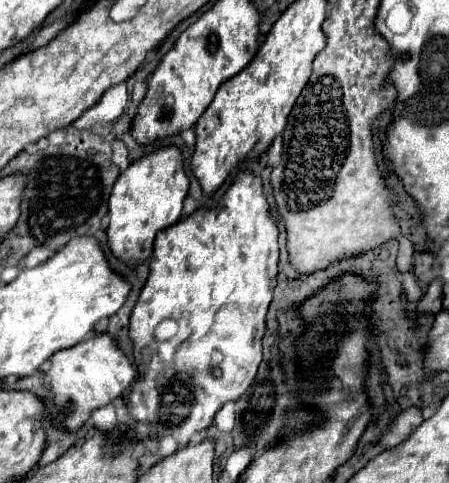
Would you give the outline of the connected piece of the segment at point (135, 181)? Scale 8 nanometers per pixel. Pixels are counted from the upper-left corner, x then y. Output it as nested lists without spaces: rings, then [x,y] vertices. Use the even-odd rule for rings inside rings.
[[[176,145],[158,147],[156,151],[132,161],[116,179],[110,195],[108,245],[112,253],[128,265],[138,265],[150,257],[156,233],[180,219],[186,193],[188,177],[184,173],[182,151]]]

